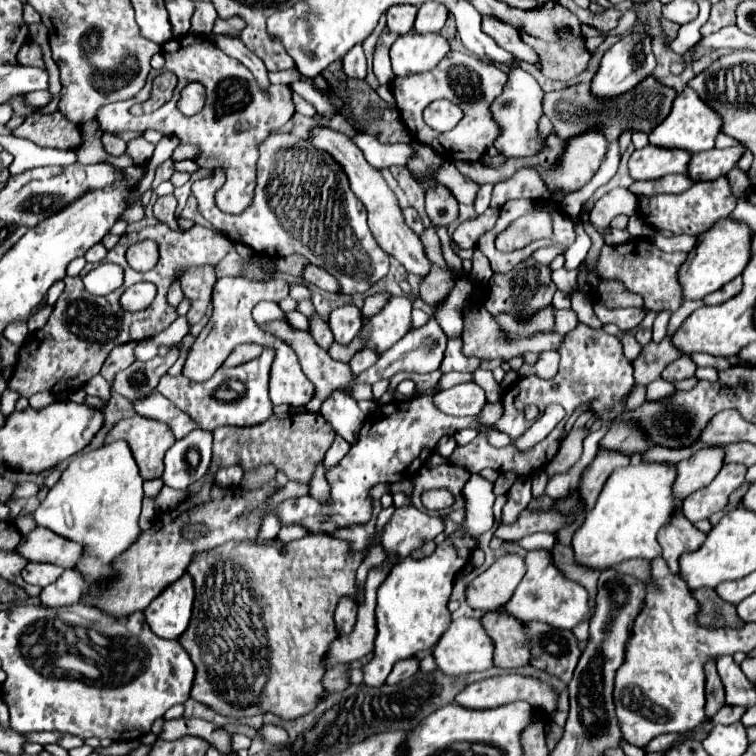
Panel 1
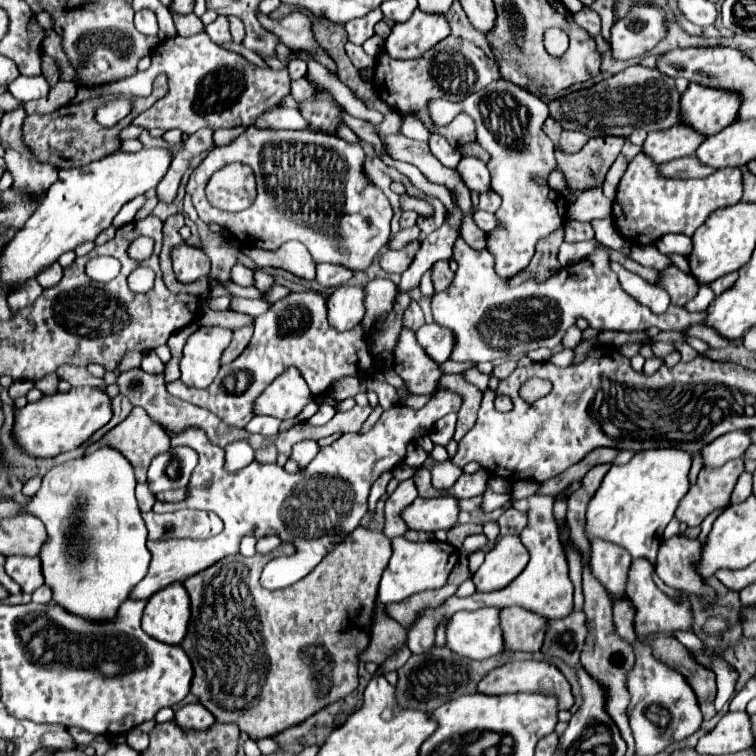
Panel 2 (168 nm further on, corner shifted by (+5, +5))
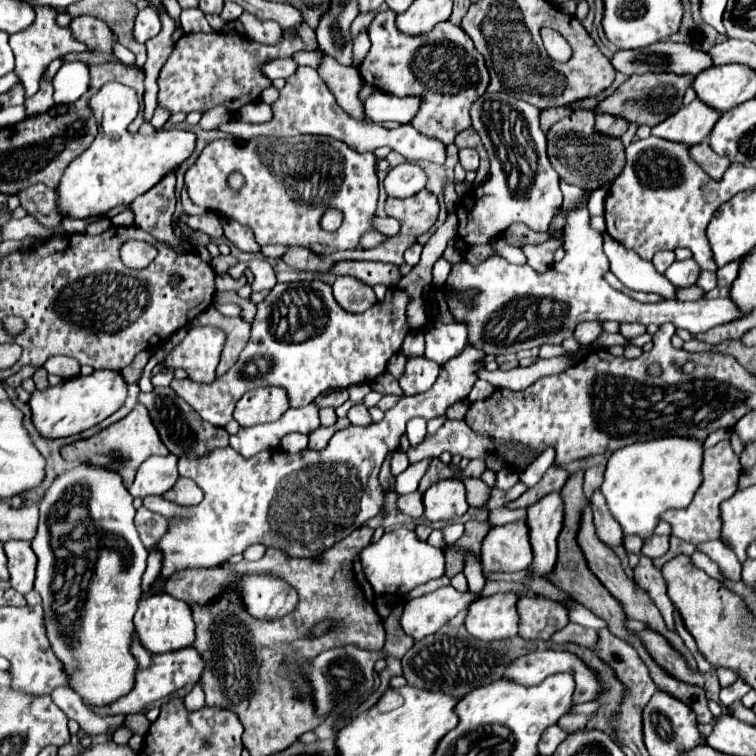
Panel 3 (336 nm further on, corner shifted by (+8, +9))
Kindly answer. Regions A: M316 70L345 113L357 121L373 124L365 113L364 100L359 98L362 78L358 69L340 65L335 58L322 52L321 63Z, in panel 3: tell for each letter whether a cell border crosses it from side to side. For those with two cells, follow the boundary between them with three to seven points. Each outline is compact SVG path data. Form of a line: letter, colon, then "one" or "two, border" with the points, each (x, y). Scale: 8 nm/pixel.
A: one

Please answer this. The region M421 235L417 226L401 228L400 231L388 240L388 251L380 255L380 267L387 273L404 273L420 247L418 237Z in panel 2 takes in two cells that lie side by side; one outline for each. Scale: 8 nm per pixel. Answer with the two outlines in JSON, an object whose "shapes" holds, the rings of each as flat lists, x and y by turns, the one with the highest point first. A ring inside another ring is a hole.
{"shapes":[[[412,226,411,228,401,228,400,231,388,240,388,250,400,250,408,245,410,241,418,240,421,235,420,229,417,226]],[[413,240,400,250,388,250,380,255,380,267,387,273,404,273,420,247,419,240]]]}

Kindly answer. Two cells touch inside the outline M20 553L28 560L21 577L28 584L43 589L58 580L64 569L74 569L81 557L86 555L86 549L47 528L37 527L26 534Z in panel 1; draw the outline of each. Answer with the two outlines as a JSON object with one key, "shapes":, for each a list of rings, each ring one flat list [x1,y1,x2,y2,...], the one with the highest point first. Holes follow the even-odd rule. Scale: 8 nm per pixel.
{"shapes":[[[37,527,26,534,26,541,20,547,20,553,31,562,74,569,81,557,86,555,86,549,47,528]],[[28,561,27,566,24,566,23,571,21,571,21,577,28,584,34,584,43,589,44,586,58,580,63,572,64,568,53,564]]]}

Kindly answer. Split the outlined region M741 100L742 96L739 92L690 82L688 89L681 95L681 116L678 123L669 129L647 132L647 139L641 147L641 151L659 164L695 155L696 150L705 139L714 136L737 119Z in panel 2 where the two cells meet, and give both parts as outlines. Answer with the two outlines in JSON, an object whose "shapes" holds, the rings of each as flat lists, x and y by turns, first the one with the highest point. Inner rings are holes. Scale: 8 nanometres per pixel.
{"shapes":[[[690,82,688,89,681,95,681,116,678,119,678,123,689,125,689,128,696,129,706,138,714,136,714,134,722,131,724,127,728,127,730,123,737,119,741,100,742,96,739,92,706,87]],[[677,123,669,129,647,132,647,139,641,151,649,155,654,162,662,164,695,155,705,139,707,139,706,136,696,129]]]}

